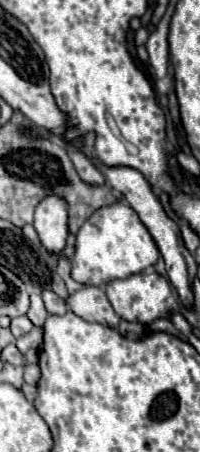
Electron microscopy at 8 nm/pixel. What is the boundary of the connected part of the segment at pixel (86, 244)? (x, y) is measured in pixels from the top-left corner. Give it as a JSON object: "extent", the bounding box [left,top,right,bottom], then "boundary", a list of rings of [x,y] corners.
{"extent":[71,203,159,287],"boundary":[[[113,203],[97,209],[79,229],[71,257],[71,277],[81,285],[103,287],[113,279],[123,279],[145,271],[159,259],[159,249],[141,223],[139,215],[125,203]]]}

